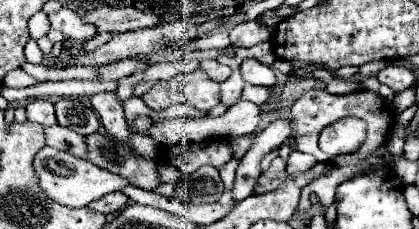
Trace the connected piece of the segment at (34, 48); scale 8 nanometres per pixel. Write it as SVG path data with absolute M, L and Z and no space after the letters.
M30 39L26 45L26 61L28 63L42 63L42 51L34 39Z

